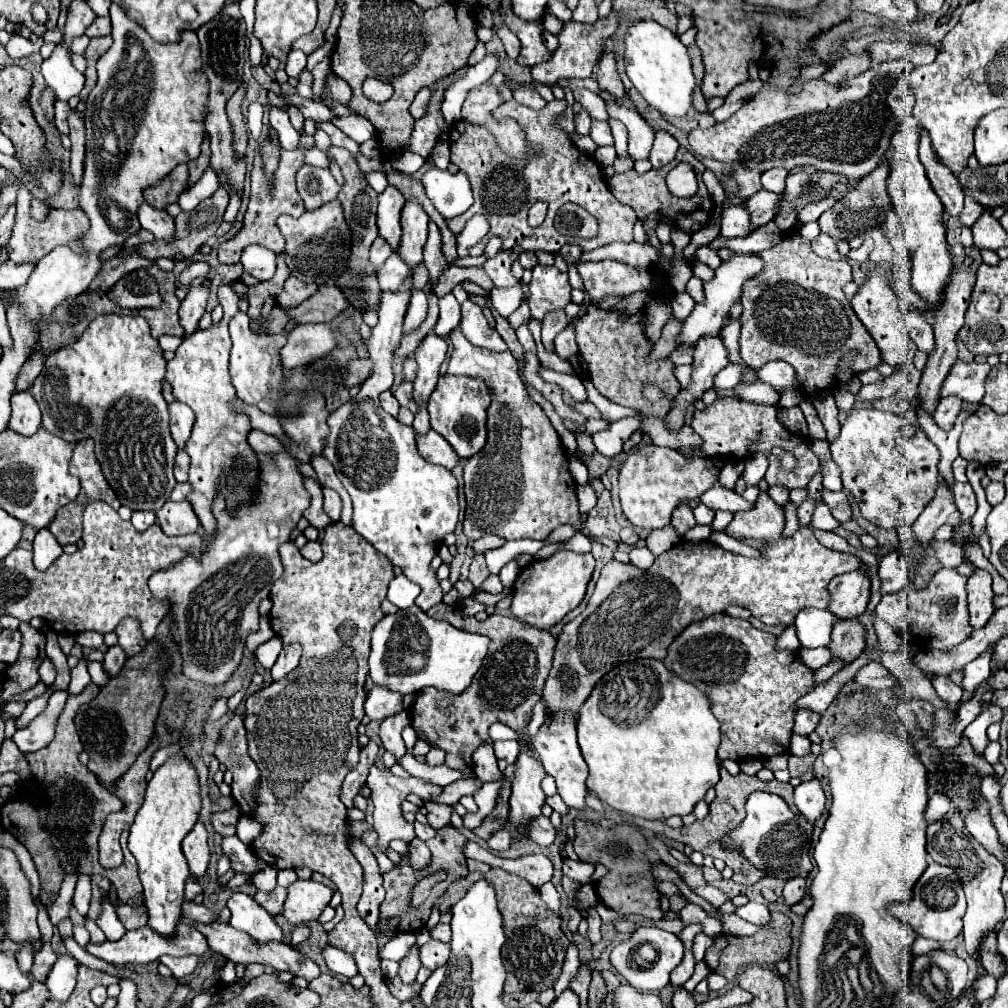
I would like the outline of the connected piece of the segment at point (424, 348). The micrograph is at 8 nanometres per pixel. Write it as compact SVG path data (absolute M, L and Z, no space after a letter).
M429 333L421 341L421 345L415 349L413 357L417 359L417 379L413 381L413 385L415 385L413 397L427 401L435 389L435 383L441 377L439 369L447 357L447 343L445 343L445 339L437 337L435 333Z

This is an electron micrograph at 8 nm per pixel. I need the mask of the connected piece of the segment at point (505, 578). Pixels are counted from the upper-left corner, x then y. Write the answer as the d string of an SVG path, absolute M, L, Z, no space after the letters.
M515 559L509 561L509 563L501 569L501 573L499 573L499 579L501 579L503 587L511 589L511 587L515 585L515 579L519 577L519 571L523 571L523 567L519 567L519 563L517 563Z

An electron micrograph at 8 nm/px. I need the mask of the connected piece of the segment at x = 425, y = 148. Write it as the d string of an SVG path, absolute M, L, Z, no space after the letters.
M461 67L459 71L455 71L453 75L445 77L441 83L437 83L437 87L433 89L431 105L429 105L427 113L423 115L423 119L419 119L419 121L415 123L415 131L413 131L413 135L411 135L409 143L407 143L407 147L403 147L403 149L413 151L413 153L417 153L417 155L421 155L421 157L425 157L425 159L429 157L429 153L433 151L437 139L443 135L445 129L451 127L451 125L445 121L443 113L441 113L441 103L443 103L443 95L445 95L445 85L463 79L465 73L467 73L467 69L469 69L469 67Z

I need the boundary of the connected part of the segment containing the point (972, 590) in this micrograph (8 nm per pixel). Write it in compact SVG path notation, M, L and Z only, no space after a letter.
M967 557L965 565L973 567L973 575L967 579L967 597L969 597L969 621L975 629L983 627L989 617L993 615L993 589L991 589L991 575L987 571L977 569Z

